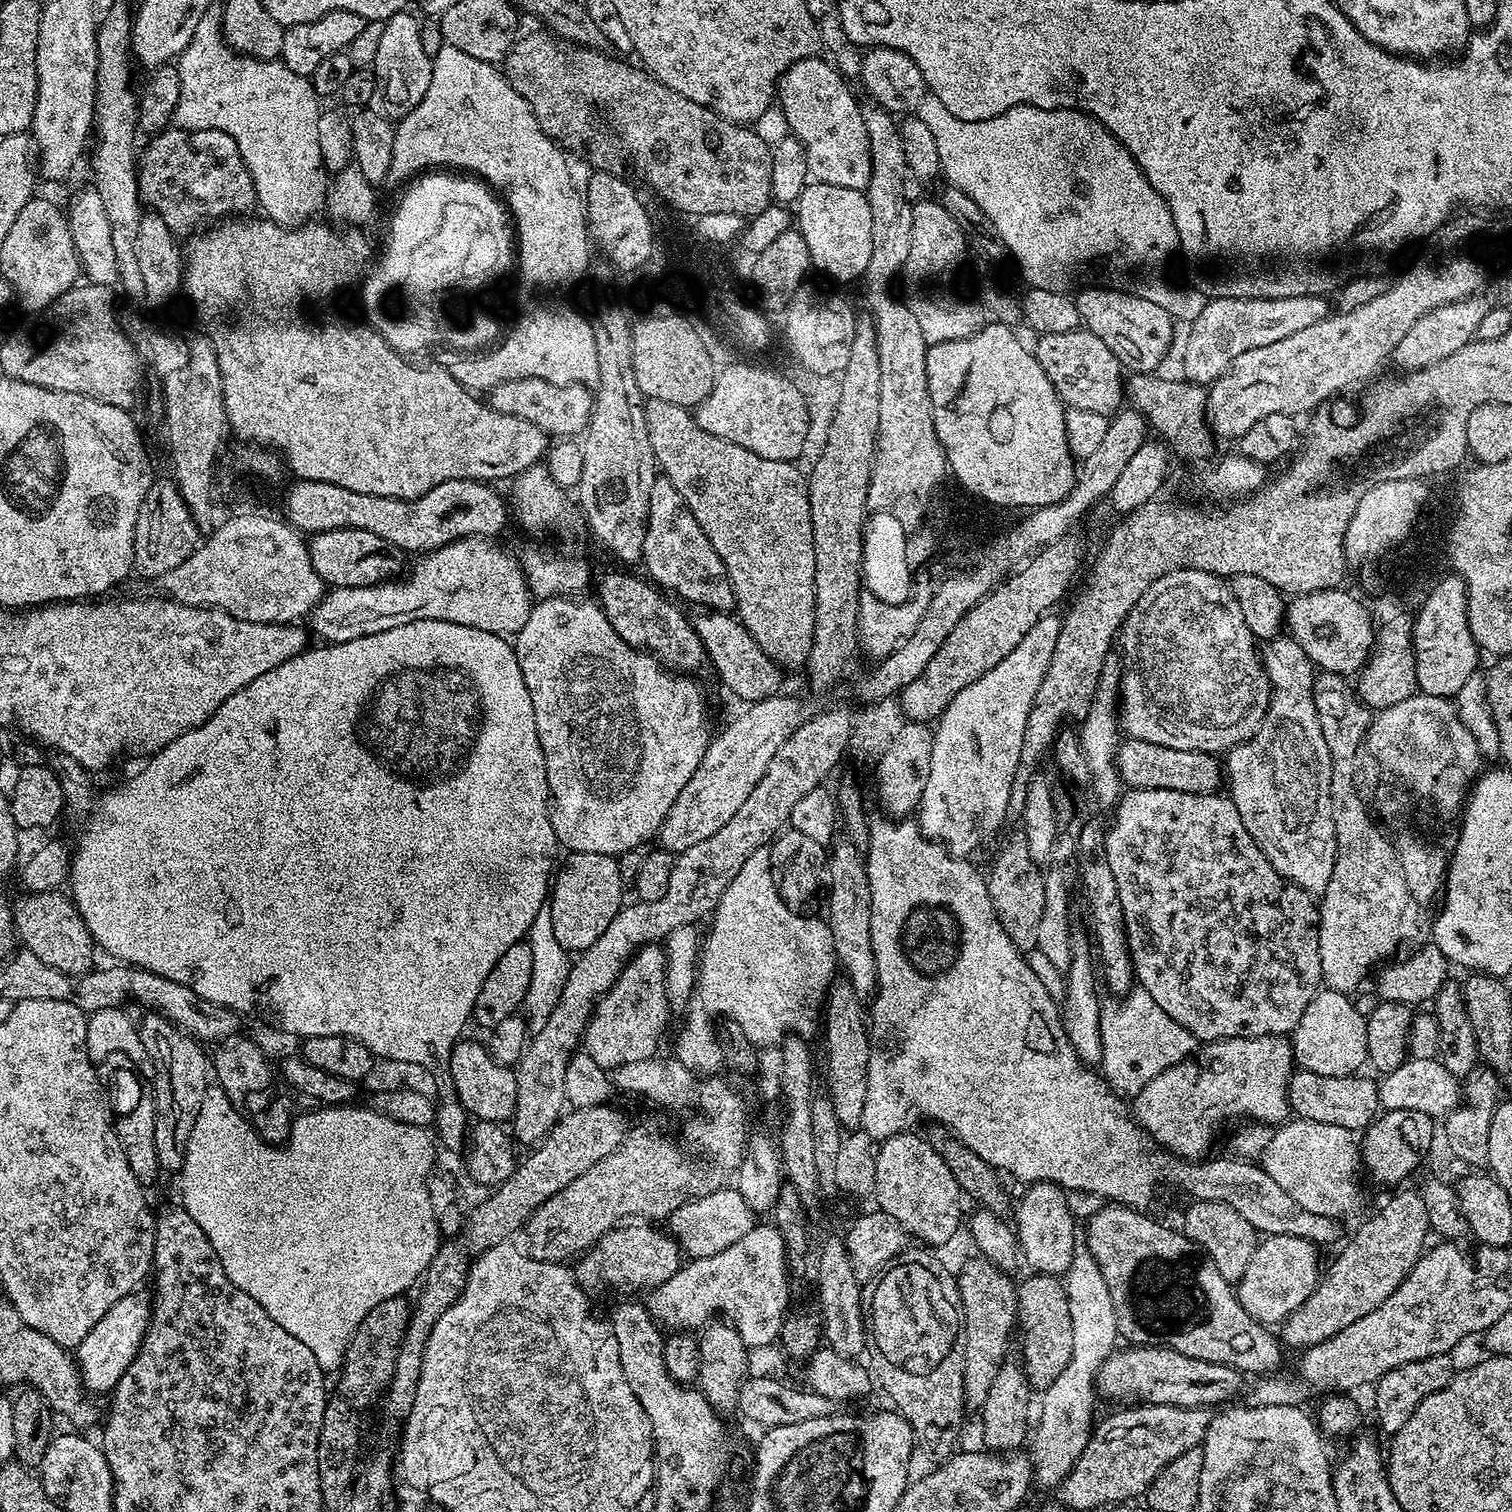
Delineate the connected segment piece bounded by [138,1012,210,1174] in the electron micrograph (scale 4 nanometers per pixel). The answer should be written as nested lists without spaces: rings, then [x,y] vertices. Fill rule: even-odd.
[[[148,1012],[145,1017],[144,1021],[139,1021],[138,1029],[156,1071],[156,1118],[160,1122],[172,1120],[172,1136],[156,1141],[158,1162],[165,1173],[176,1174],[184,1167],[190,1130],[194,1130],[194,1118],[198,1118],[200,1103],[210,1087],[210,1056],[207,1051],[204,1053],[205,1045],[201,1041],[171,1024],[165,1016]]]

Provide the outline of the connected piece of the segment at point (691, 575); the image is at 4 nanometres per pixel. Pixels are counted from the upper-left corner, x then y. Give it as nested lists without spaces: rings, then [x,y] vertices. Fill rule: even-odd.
[[[663,474],[657,475],[650,490],[642,568],[665,593],[681,596],[676,597],[681,601],[700,604],[696,606],[701,609],[728,612],[735,605],[736,595],[732,593],[732,583],[722,558],[718,558],[718,550],[710,546],[710,538],[706,538],[678,490],[674,490]]]

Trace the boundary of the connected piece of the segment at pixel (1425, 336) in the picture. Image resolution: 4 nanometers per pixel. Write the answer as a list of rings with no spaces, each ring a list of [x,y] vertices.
[[[1477,294],[1443,304],[1422,314],[1422,318],[1418,318],[1418,322],[1414,322],[1410,330],[1406,330],[1406,338],[1402,338],[1402,342],[1398,342],[1398,346],[1392,351],[1391,363],[1396,363],[1400,367],[1397,369],[1405,373],[1417,372],[1426,366],[1432,366],[1434,362],[1440,362],[1442,358],[1454,354],[1454,350],[1472,343],[1478,330],[1478,322],[1482,322],[1486,310],[1493,306],[1492,300],[1487,300],[1484,294]]]

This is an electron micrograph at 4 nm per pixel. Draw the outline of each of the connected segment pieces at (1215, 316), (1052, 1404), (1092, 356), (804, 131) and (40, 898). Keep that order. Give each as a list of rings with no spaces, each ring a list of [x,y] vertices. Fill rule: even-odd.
[[[1219,295],[1204,304],[1198,318],[1191,321],[1190,332],[1182,354],[1182,372],[1187,380],[1210,386],[1228,372],[1233,360],[1247,350],[1270,346],[1279,339],[1322,321],[1330,314],[1323,295],[1292,295],[1266,299]]]
[[[1086,1248],[1075,1251],[1064,1281],[1071,1320],[1074,1322],[1074,1349],[1066,1369],[1041,1393],[1040,1418],[1032,1434],[1030,1451],[1035,1485],[1052,1490],[1057,1489],[1068,1476],[1089,1441],[1094,1427],[1092,1406],[1098,1400],[1097,1372],[1102,1362],[1115,1351],[1116,1340],[1120,1338],[1110,1288],[1106,1285],[1102,1270]]]
[[[1081,326],[1065,332],[1046,332],[1034,344],[1036,360],[1046,370],[1052,385],[1065,405],[1075,411],[1090,410],[1108,416],[1115,413],[1126,400],[1126,372],[1120,369],[1120,360],[1113,349],[1098,338],[1098,334]]]
[[[819,55],[808,56],[804,60],[794,61],[788,67],[788,71],[780,77],[778,104],[784,107],[784,120],[792,127],[789,129],[799,138],[806,150],[809,177],[822,184],[846,186],[850,190],[864,192],[872,173],[872,140],[868,137],[864,113],[861,105],[856,105],[856,100],[848,89],[849,81],[840,69],[835,63],[820,59]]]
[[[53,890],[51,892],[30,892],[21,895],[21,900],[14,904],[14,923],[18,933],[18,940],[23,947],[29,948],[46,966],[54,966],[54,970],[62,970],[62,974],[74,974],[81,976],[93,971],[92,948],[94,941],[86,922],[78,914],[76,905],[63,891]]]

